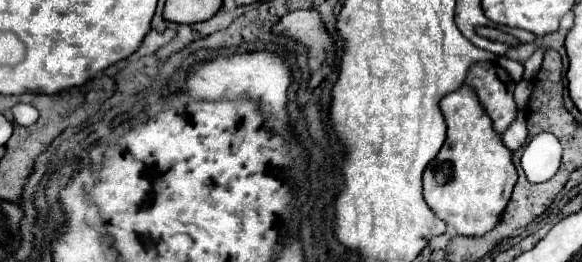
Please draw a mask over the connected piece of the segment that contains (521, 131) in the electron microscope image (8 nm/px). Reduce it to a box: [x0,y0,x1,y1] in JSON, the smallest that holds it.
[502,112,528,152]

